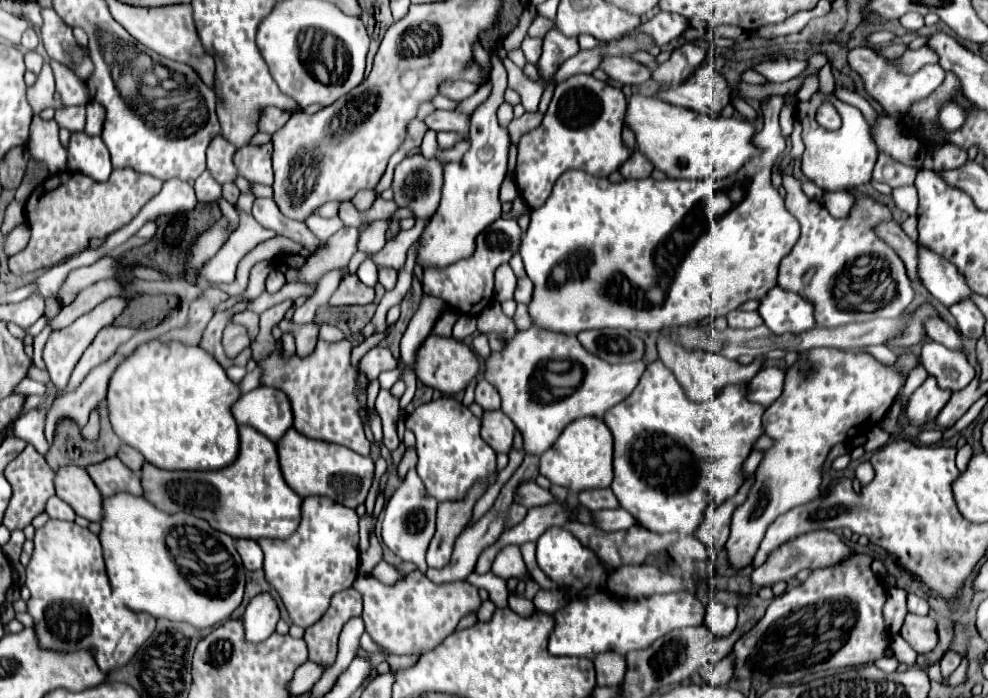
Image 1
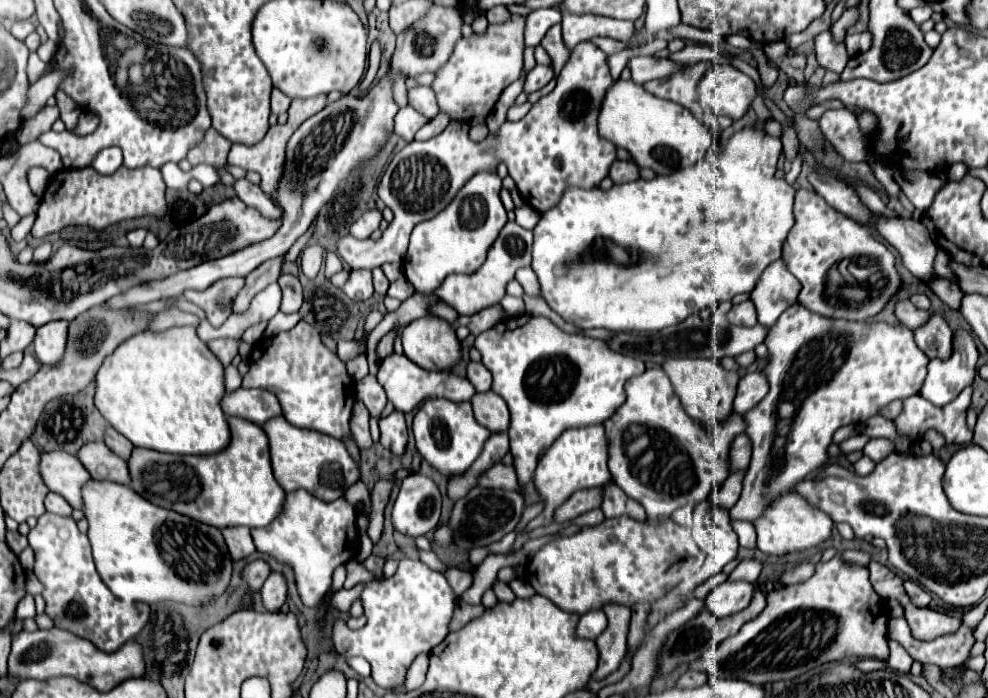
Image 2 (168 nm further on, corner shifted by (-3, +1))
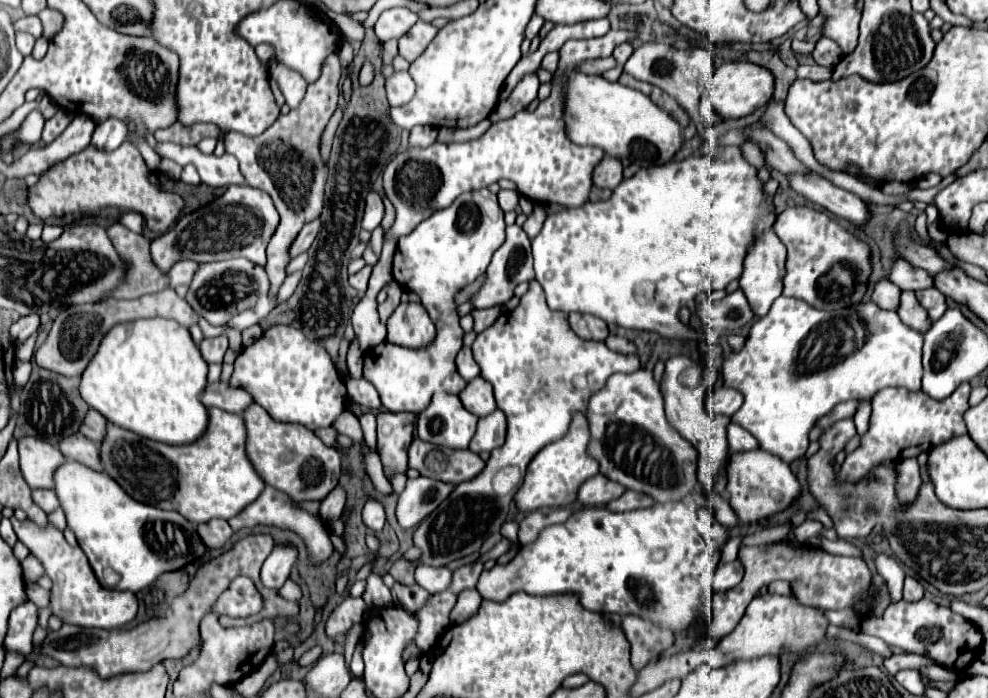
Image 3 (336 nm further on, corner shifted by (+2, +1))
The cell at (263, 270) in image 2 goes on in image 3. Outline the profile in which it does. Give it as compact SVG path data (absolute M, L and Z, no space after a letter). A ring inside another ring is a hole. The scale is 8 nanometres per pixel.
M312 220L312 222L308 222L308 224L300 230L300 234L296 236L296 240L290 244L290 250L288 250L290 258L296 258L298 254L306 252L306 250L312 246L312 242L314 242L318 230L320 230L320 220Z

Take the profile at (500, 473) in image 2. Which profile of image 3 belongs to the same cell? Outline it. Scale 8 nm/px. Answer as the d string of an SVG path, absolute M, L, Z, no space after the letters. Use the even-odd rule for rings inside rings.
M414 440L408 452L408 468L416 468L426 478L456 486L478 476L486 468L486 462L470 450L454 452L450 448L438 448Z

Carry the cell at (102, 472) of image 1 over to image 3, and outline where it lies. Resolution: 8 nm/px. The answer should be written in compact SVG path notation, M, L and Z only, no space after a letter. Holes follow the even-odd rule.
M82 434L68 436L66 440L62 440L62 444L58 448L66 456L66 460L74 460L96 472L104 472L104 464L100 460L100 448L86 436L82 436Z

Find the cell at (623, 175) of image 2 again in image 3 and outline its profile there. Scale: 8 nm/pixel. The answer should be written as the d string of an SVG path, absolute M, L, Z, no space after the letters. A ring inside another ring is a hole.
M606 156L598 164L598 168L594 168L594 176L592 176L594 186L610 188L610 190L614 190L622 182L622 178L624 176L622 176L622 164L620 164L620 160L618 158L610 158L610 156Z

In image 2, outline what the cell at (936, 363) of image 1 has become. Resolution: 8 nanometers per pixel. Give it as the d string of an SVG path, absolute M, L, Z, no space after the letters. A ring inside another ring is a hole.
M931 314L931 320L927 320L923 328L915 328L913 338L929 358L945 360L947 356L951 356L953 332L939 314Z

